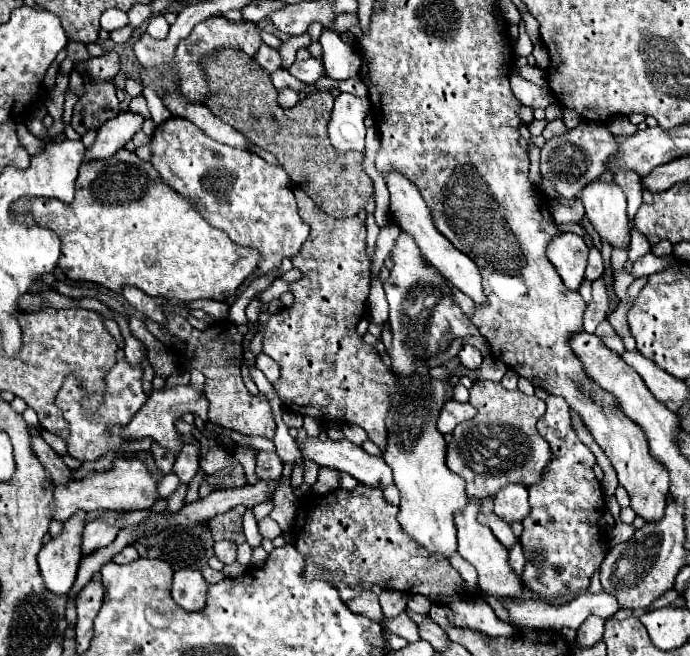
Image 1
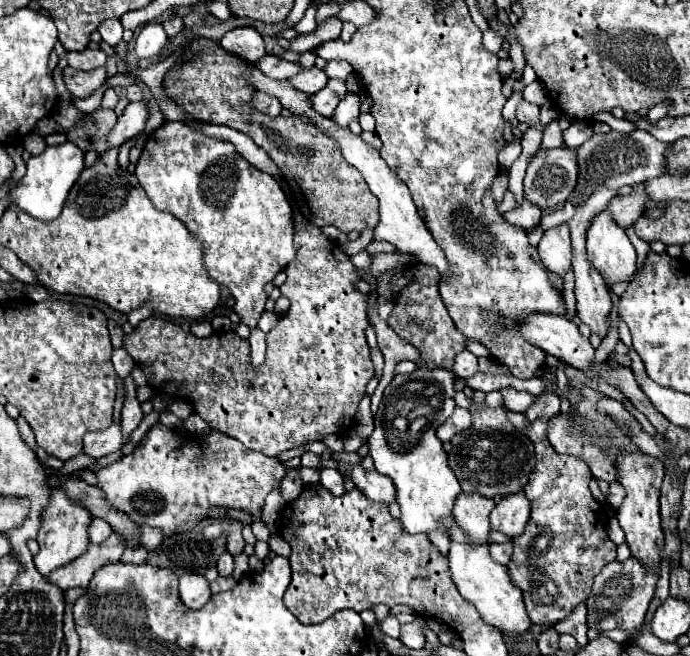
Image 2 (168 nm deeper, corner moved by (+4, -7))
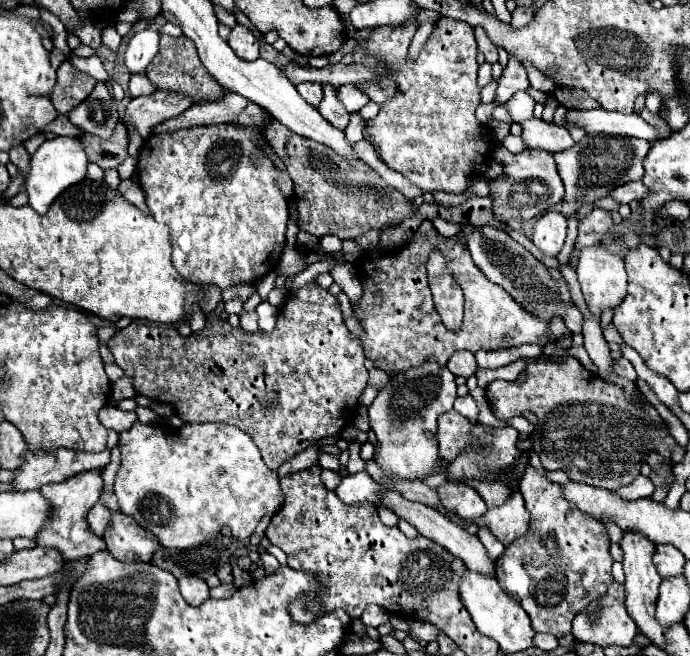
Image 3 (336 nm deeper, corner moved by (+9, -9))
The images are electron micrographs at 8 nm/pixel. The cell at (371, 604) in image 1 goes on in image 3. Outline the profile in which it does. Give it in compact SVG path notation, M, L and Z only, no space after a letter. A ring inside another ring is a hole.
M377 604L367 606L365 612L363 612L363 616L361 616L361 622L365 626L375 626L375 628L381 626L381 624L385 624L387 620L389 620L389 614L381 606L377 606Z

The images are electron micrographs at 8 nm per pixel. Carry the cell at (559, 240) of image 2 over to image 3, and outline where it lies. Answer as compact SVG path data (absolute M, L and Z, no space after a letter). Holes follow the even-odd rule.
M545 212L533 228L533 244L549 254L549 256L557 256L559 250L563 248L565 242L565 234L567 234L567 220L565 216L561 216L561 212Z

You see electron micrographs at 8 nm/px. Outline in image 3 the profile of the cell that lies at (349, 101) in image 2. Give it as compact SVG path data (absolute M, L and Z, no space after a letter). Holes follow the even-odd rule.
M355 84L339 86L339 96L341 96L341 104L347 108L347 112L357 112L357 110L361 110L361 106L365 106L369 102L369 96L365 92L361 92Z

